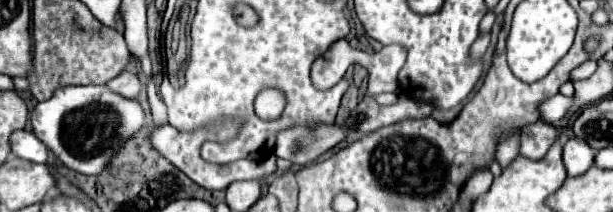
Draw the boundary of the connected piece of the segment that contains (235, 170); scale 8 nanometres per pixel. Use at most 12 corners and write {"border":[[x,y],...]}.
{"border":[[171,125],[151,131],[153,147],[203,189],[263,179],[269,159],[207,163],[201,131]]}

